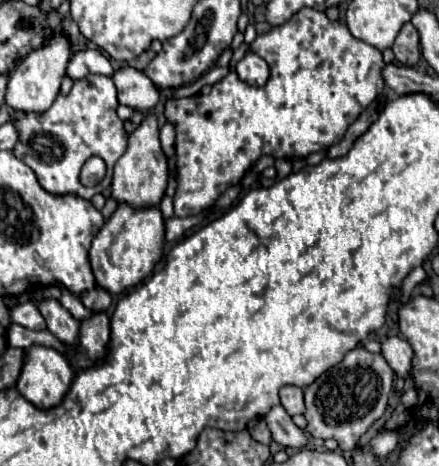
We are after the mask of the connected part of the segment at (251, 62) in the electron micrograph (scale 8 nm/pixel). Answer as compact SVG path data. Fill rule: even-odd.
M247 52L243 56L243 60L237 64L235 72L249 86L265 86L267 78L269 78L267 62L263 58L259 58L257 54L253 54L253 52Z

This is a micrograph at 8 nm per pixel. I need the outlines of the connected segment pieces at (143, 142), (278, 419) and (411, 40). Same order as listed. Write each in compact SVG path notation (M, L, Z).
M149 114L141 122L141 126L131 134L131 144L115 164L111 198L115 198L119 204L131 204L131 208L151 208L159 206L165 194L165 186L167 186L167 158L159 142L157 118Z
M275 406L271 408L271 412L267 412L267 416L263 416L269 430L271 430L271 436L275 442L279 442L281 446L291 446L291 448L301 448L307 444L307 436L305 432L301 432L291 416L285 412L283 406Z
M407 22L403 24L399 36L395 38L393 46L391 46L393 54L395 54L395 62L405 64L405 66L415 66L421 58L421 46L419 46L419 34L417 28Z

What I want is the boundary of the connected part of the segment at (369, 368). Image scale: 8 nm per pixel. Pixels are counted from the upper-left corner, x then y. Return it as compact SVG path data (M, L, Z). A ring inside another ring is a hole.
M363 346L353 348L335 366L323 372L305 392L305 432L313 438L333 438L339 442L339 450L353 450L367 430L383 416L387 408L387 396L393 388L393 370L381 354L371 354Z

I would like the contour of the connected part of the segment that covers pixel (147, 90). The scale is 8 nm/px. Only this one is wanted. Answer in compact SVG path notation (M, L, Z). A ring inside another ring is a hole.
M127 66L117 70L111 78L117 86L119 104L125 104L133 110L149 112L159 102L159 90L145 72Z

